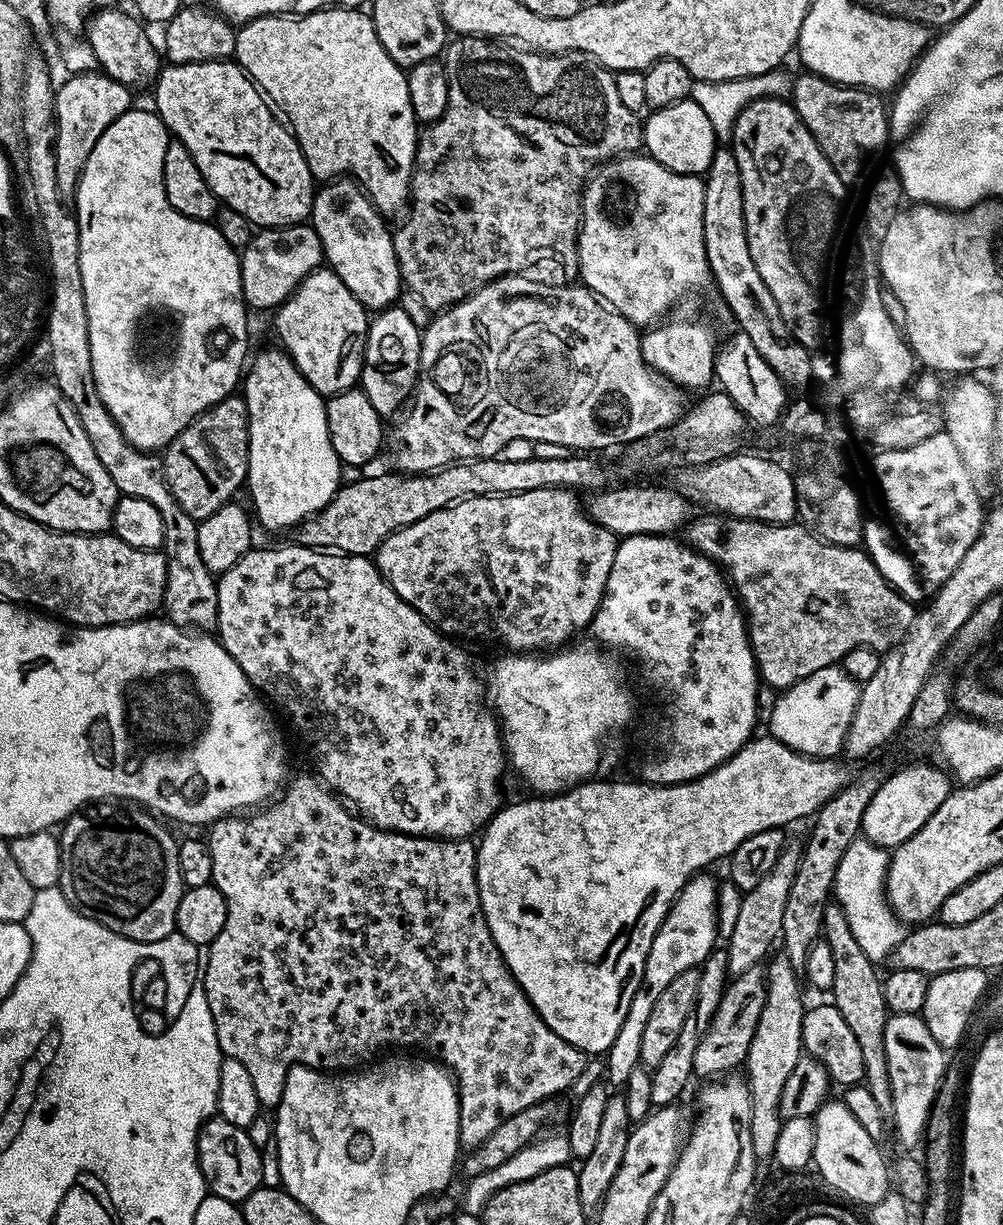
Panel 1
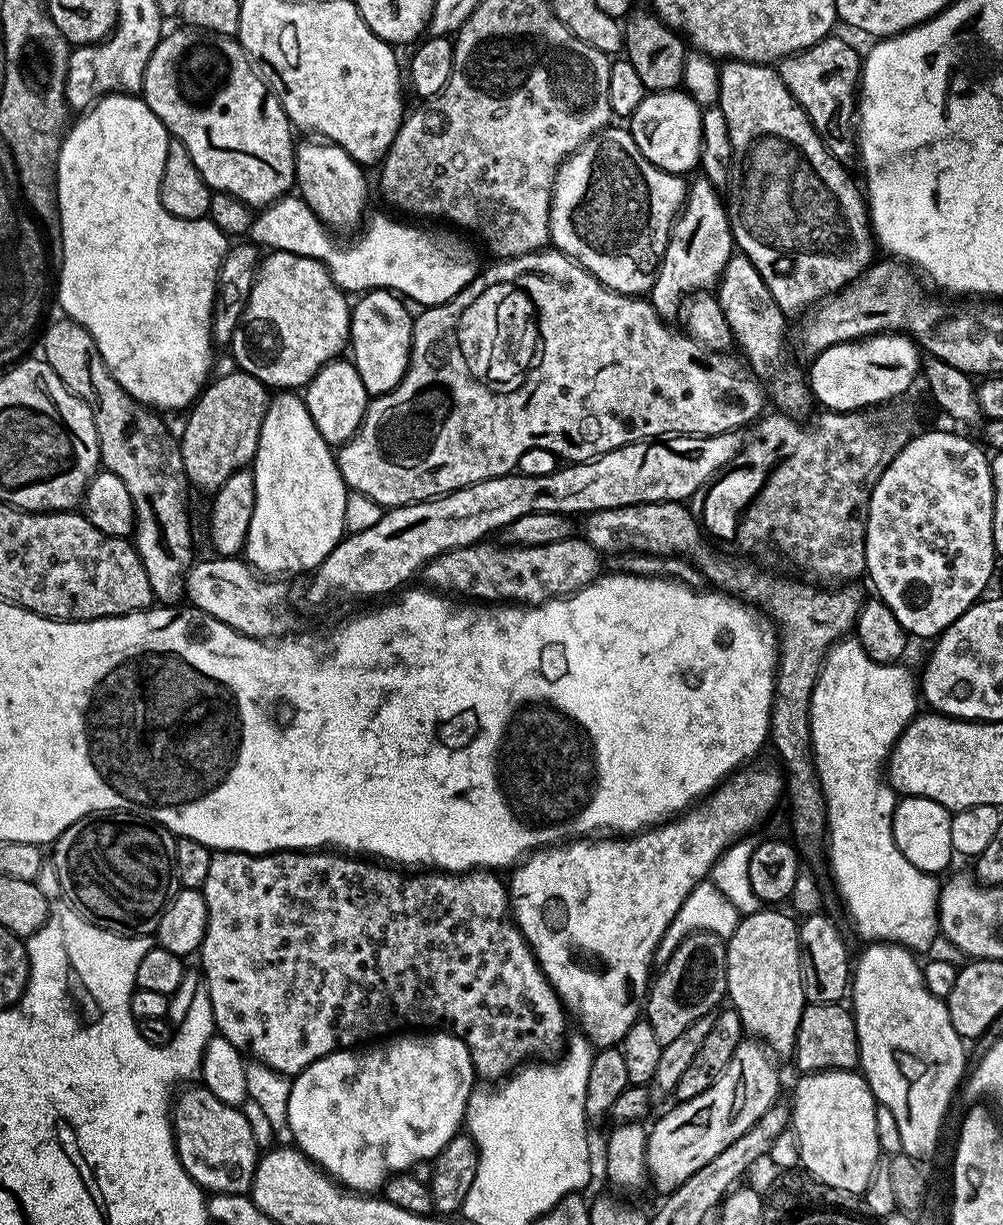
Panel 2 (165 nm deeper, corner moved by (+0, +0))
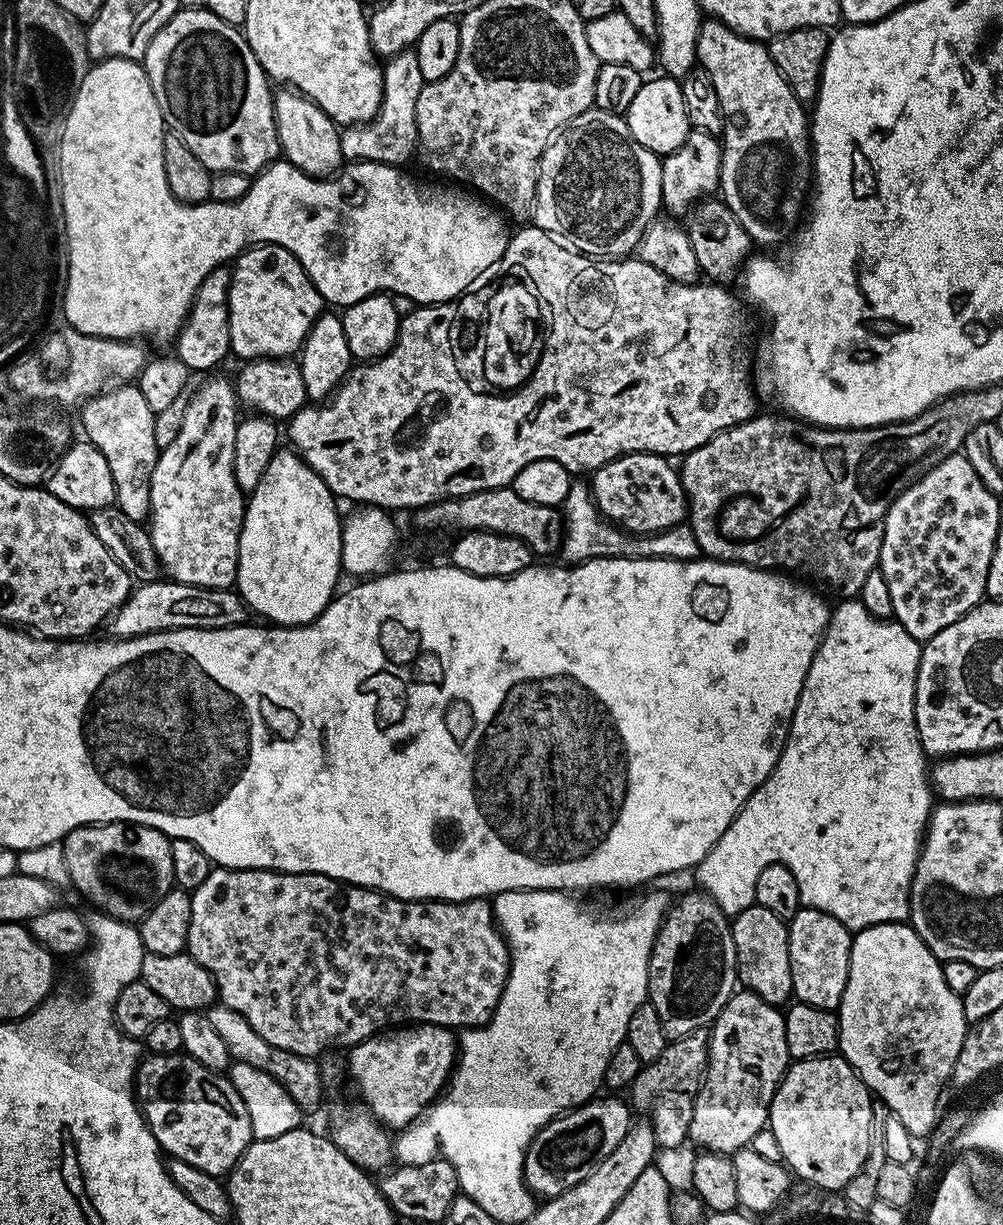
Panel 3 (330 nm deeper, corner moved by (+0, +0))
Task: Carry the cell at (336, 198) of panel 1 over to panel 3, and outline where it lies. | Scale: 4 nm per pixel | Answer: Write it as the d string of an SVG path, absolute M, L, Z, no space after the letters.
M295 90L275 93L276 129L283 159L308 176L328 178L340 171L344 155L340 145L341 129L314 101Z

